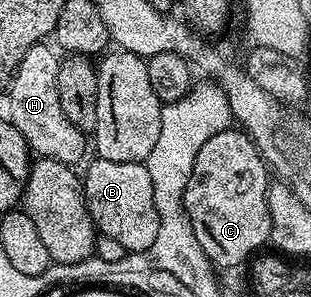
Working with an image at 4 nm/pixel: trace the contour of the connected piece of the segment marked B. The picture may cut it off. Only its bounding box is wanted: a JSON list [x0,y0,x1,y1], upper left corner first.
[82,157,160,252]

